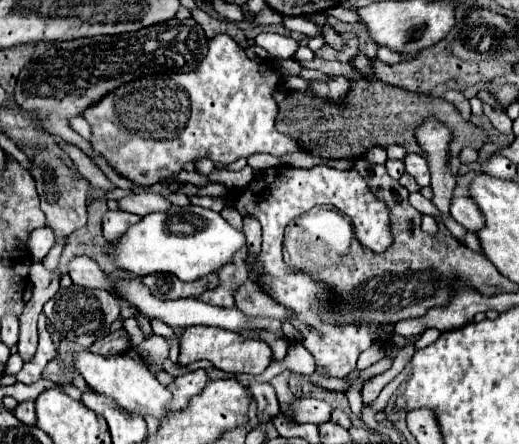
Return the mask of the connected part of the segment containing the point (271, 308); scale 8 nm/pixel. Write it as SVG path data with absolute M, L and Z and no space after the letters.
M254 279L243 284L234 296L235 306L249 316L276 319L281 322L295 319L295 314L263 293Z

